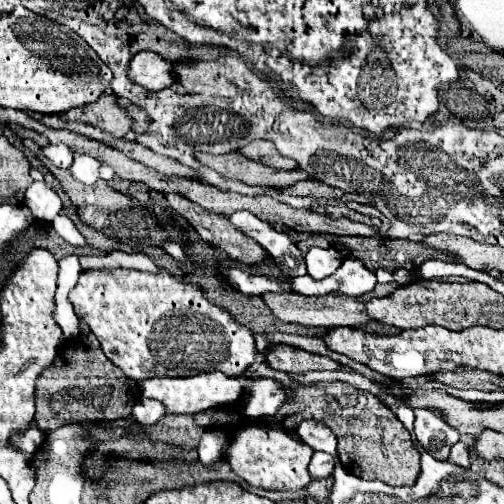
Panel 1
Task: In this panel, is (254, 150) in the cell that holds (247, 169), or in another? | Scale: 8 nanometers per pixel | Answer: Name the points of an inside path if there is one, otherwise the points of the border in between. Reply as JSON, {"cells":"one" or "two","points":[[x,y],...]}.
{"cells":"two","points":[[240,151],[243,156],[273,168],[288,171],[299,168]]}

